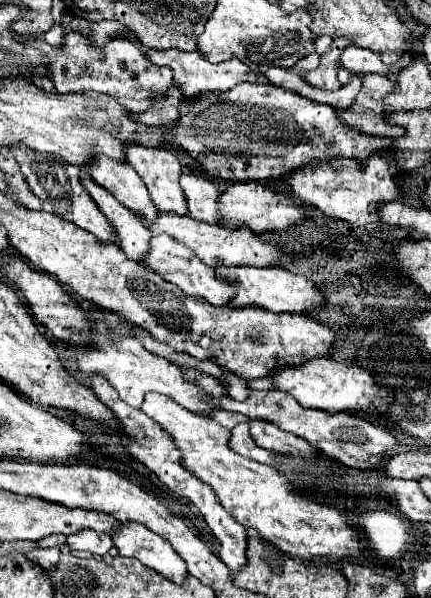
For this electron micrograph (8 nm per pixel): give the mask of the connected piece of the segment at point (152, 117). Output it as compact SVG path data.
M174 87L170 91L170 97L166 101L154 101L154 107L142 115L132 115L134 121L142 121L146 125L174 125L180 119L180 103L188 101L190 97L182 93L180 87Z

